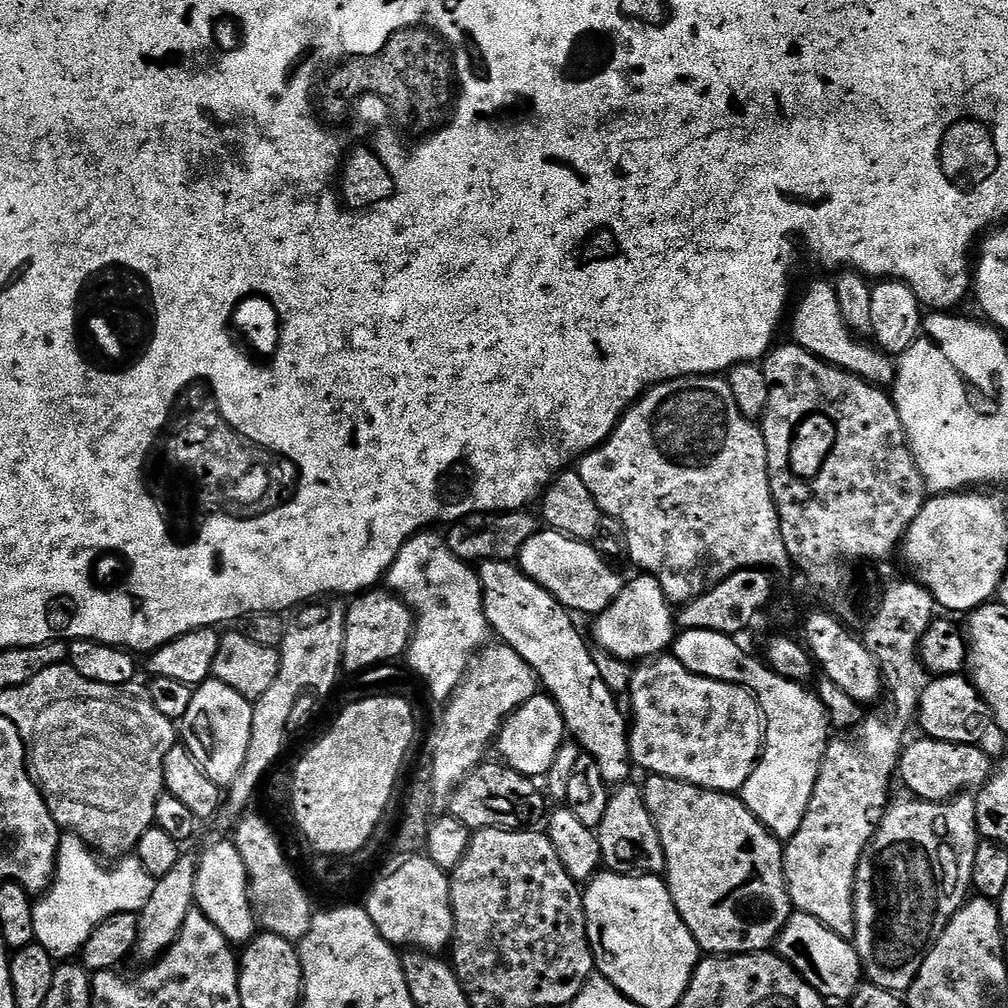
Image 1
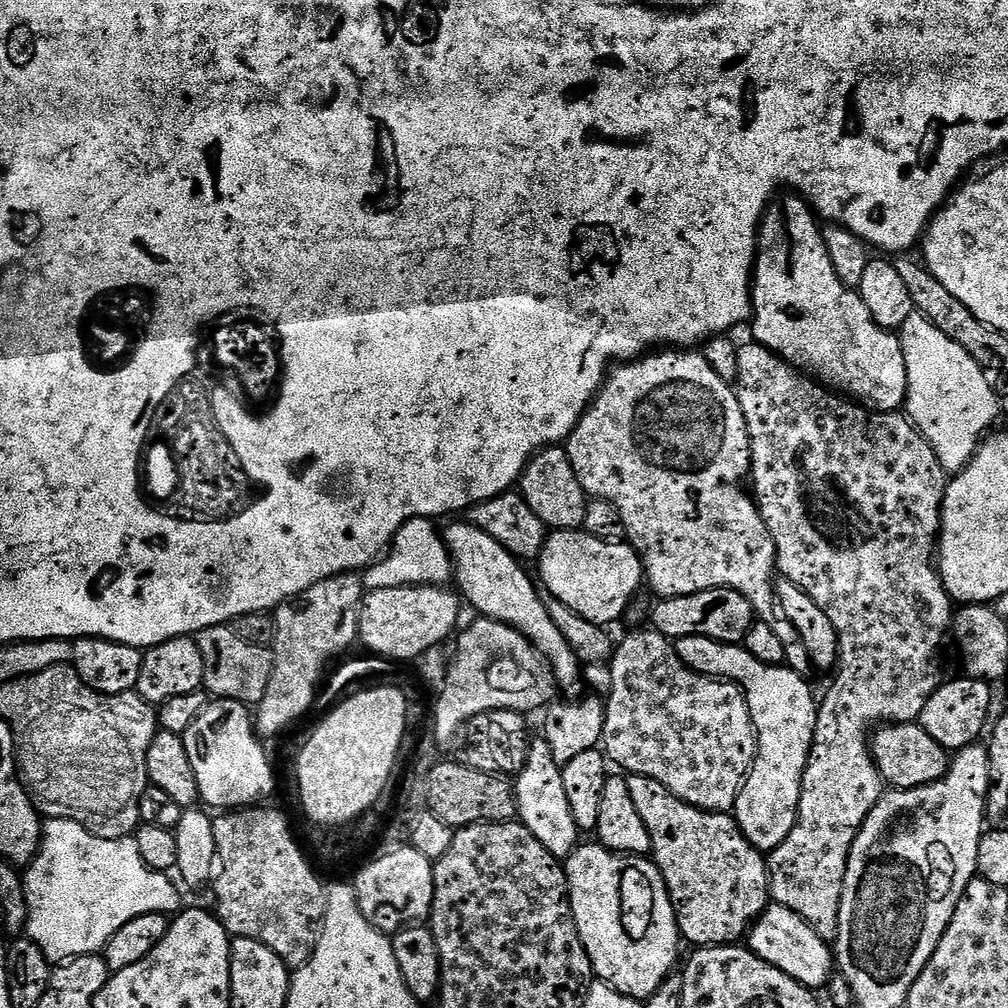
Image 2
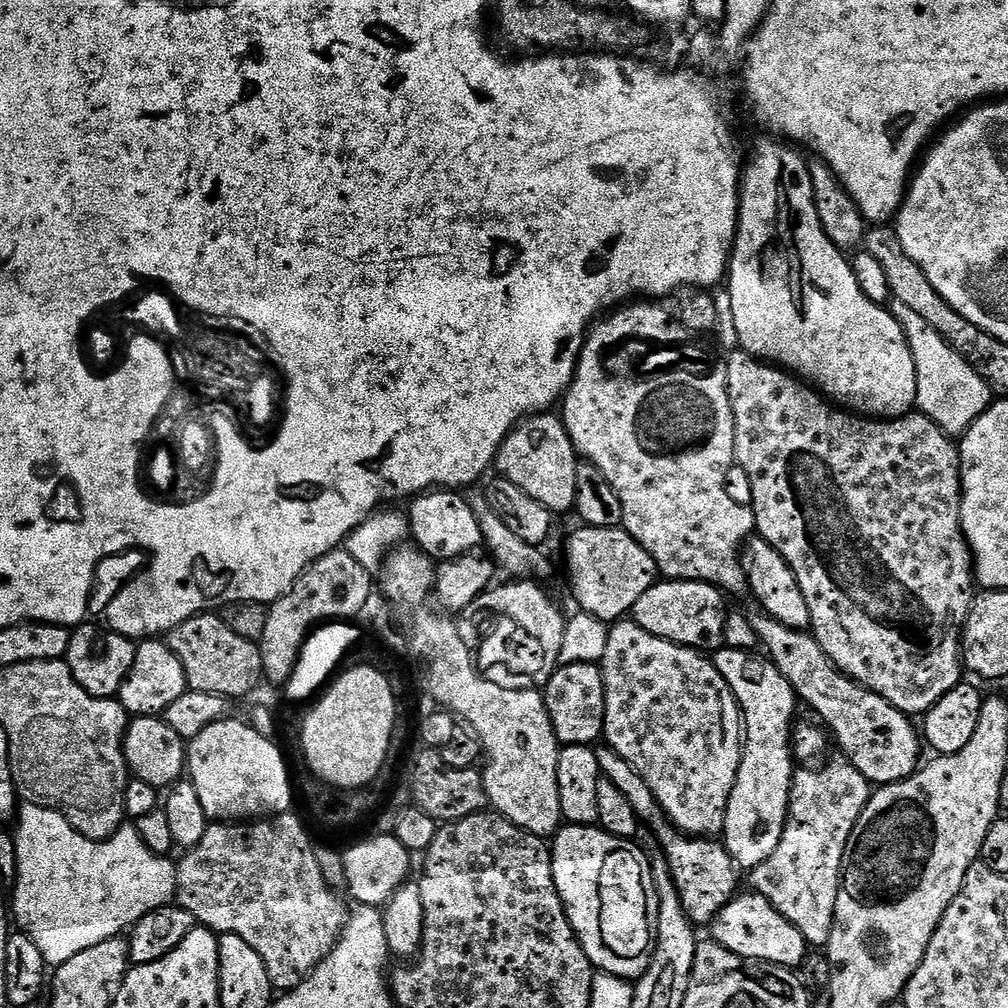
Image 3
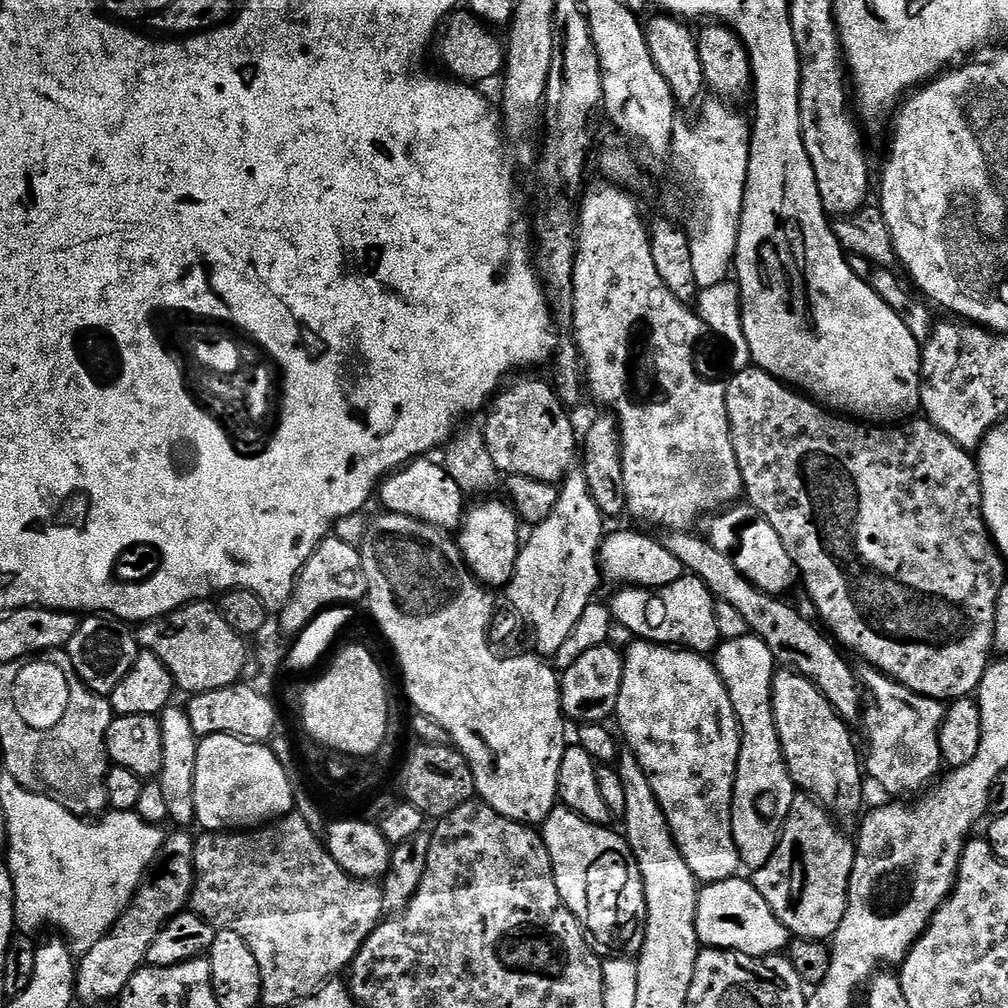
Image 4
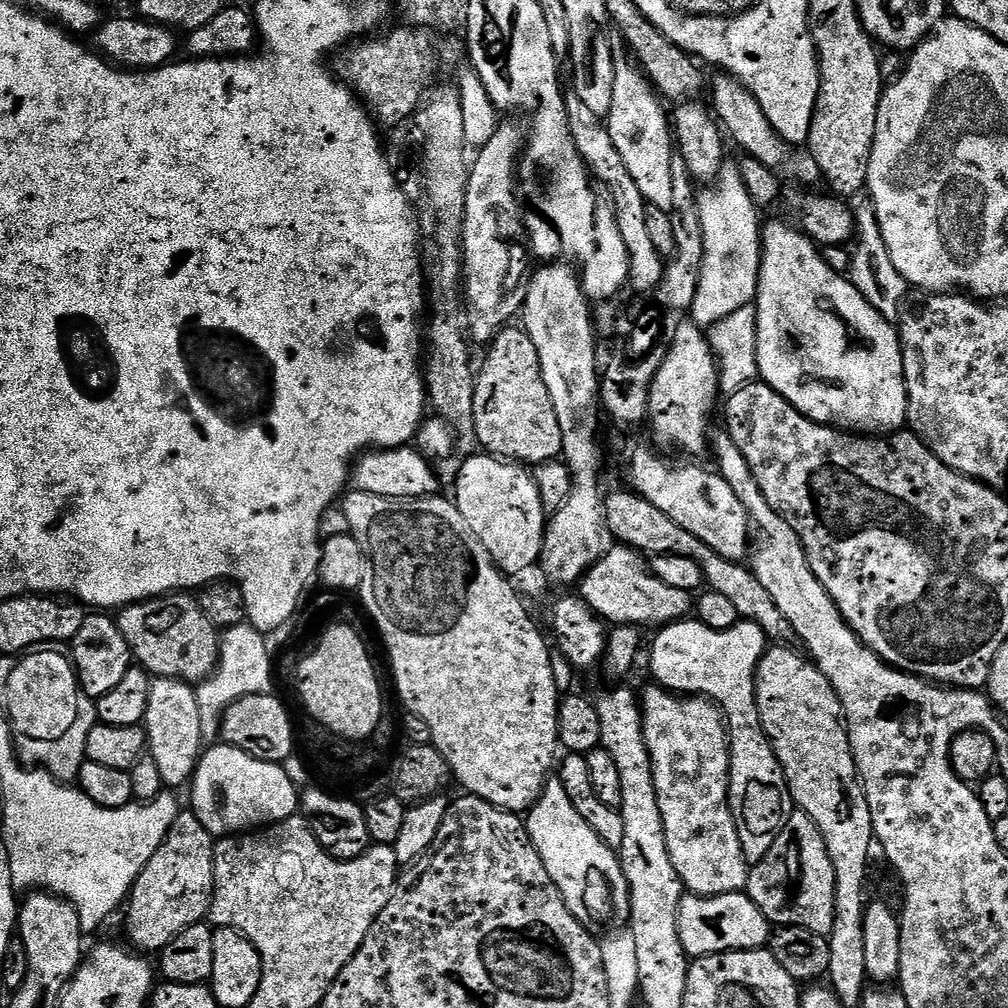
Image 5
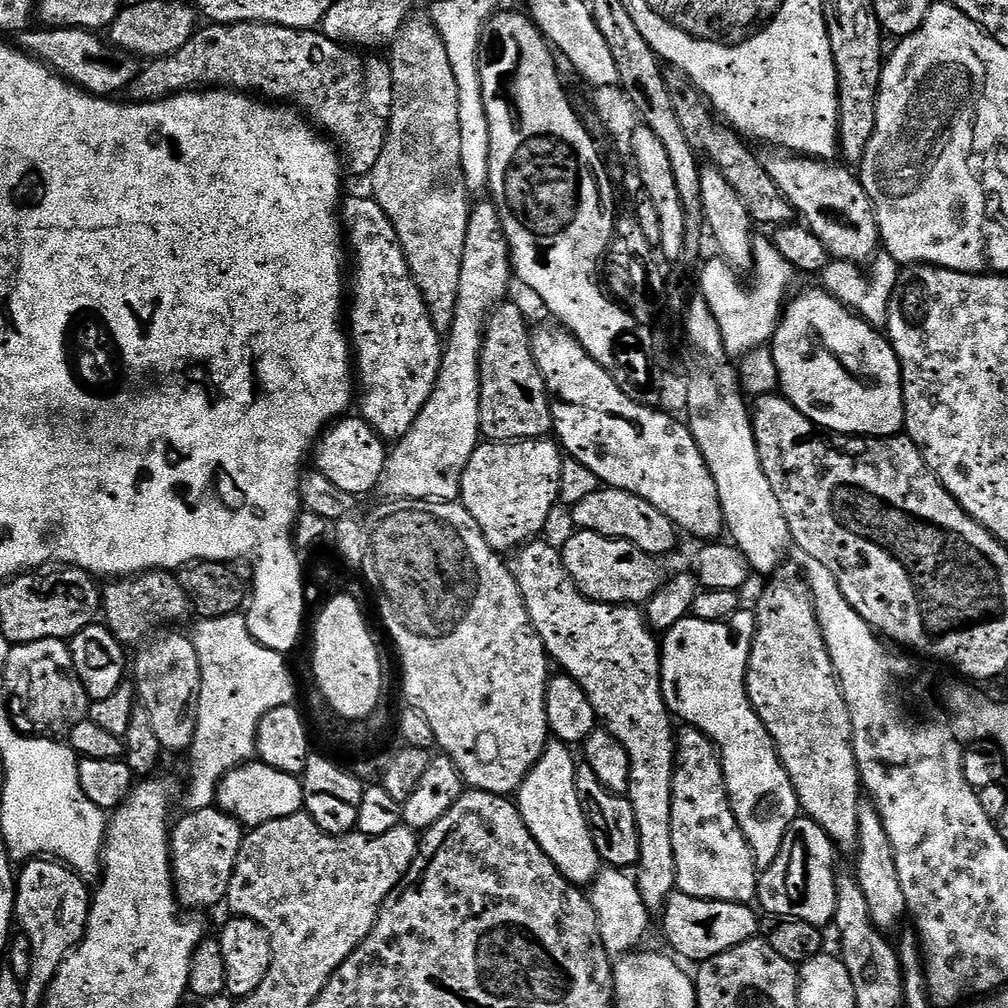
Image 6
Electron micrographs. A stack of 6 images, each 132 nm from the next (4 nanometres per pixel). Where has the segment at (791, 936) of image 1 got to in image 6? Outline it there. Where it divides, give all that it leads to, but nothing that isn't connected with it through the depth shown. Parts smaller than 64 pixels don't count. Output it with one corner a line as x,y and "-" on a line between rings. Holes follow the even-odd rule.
677,890
668,897
662,909
664,936
668,939
669,946
673,948
671,951
677,957
685,956
688,960
703,962
738,946
742,942
753,939
761,931
762,924
756,921
752,910
746,904
703,900
687,896
686,893

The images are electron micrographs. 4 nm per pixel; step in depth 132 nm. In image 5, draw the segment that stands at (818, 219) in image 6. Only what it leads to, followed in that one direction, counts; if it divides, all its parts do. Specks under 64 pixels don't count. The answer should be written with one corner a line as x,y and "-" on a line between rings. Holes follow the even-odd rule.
716,74
716,77
714,77
713,80
711,77
710,92
711,92
711,88
712,88
712,104
710,103
711,111
714,113
715,119
718,121
721,129
723,129
723,131
726,133
727,139
729,141
731,141
731,143
733,140
733,142
736,143
737,146
741,148
741,150
742,150
741,153
743,153
744,156
754,157
754,159
756,159
758,162
762,162
762,166
766,166
767,168
769,168
770,171
772,171
774,173
783,174
785,177
787,177
786,175
788,175
789,178
792,180
801,180
801,182
804,183
801,185
812,186
812,185
808,185
808,184
816,184
817,183
819,185
821,183
822,177
820,175
820,171
818,170
818,164
816,162
814,162
814,158
812,157
812,155
810,155
806,150
797,150
795,147
793,147
793,145
786,144
784,142
784,140
781,139
781,137
779,135
777,135
776,131
774,130
774,126
770,126
770,122
766,118
766,114
762,114
762,106
758,106
758,102
754,98
754,94
750,94
749,92
747,92
743,88
743,86
741,86
741,84
739,84
736,81
736,79
734,77
729,76
727,74

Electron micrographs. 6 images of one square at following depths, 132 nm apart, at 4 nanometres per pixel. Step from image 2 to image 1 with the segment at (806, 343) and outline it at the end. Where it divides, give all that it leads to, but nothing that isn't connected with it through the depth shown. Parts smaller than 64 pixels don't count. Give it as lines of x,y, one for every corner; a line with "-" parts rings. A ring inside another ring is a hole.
816,280
801,294
800,301
797,304
795,301
791,309
790,324
791,320
791,339
820,360
825,360
826,363
846,370
854,376
859,376
860,379
875,386
888,386
895,381
896,364
893,357
881,352
871,343
857,338
848,329
846,322
842,322
842,310
838,310
836,289
829,281
827,284
824,280

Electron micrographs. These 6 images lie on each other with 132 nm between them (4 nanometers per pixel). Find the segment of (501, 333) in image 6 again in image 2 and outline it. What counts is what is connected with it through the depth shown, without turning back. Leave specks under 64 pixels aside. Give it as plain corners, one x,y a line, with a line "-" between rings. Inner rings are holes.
563,447
541,448
524,467
518,491
549,530
583,529
590,497
582,482
578,482
578,474
574,474
574,466
570,466
570,458

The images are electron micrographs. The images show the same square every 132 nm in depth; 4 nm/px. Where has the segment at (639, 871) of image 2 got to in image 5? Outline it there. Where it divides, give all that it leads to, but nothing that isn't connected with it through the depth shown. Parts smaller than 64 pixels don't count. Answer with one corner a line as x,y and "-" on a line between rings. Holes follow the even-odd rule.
558,778
549,779
544,785
544,792
540,795
540,799
527,813
526,827
532,845
538,850
554,886
558,886
570,914
574,914
574,918
578,918
580,924
589,930
597,930
596,928
620,930
629,923
632,915
632,900
628,896
628,883
624,868
620,865
619,855
610,846
606,846
606,842
602,842
602,838
598,838
598,834
594,834
590,826
586,826
582,814
574,810
574,802
566,798
566,790

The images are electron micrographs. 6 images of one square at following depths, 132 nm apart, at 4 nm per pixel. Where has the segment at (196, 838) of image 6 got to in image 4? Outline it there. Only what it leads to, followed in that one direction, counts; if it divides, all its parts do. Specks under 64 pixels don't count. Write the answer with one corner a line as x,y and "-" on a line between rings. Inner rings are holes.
172,830
167,833
164,845
158,850
158,854
150,862
148,871
145,872
140,885
136,887
136,894
128,903
128,909
118,918
115,926
104,935
94,946
90,946
88,952
79,957
76,966
76,1000
84,1004
104,1004
107,1000
115,1001
126,990
126,982
134,978
138,969
145,967
150,945
154,938
158,938
158,930
172,916
185,911
189,907
192,898
192,886
196,881
196,841
193,833
188,830

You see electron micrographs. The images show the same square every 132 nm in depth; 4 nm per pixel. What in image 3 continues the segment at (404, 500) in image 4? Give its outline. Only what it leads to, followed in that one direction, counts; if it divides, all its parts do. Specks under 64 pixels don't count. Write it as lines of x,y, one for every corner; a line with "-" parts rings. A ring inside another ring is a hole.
429,490
415,497
411,501
412,509
407,509
411,539
437,562
457,560
460,556
475,553
479,549
476,547
485,543
471,503
460,496
463,495
456,490

